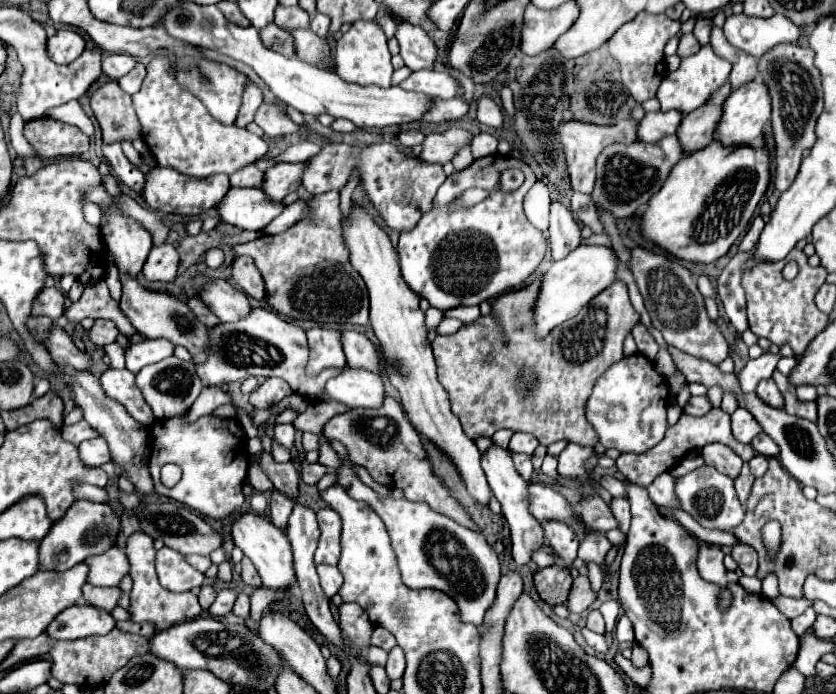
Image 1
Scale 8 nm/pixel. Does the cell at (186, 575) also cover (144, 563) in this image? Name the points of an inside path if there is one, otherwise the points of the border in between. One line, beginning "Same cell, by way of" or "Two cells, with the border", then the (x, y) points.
Two cells, with the border (156, 551), (155, 565), (160, 584), (167, 591), (177, 593), (191, 591)

